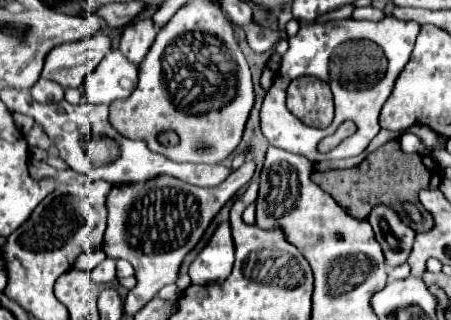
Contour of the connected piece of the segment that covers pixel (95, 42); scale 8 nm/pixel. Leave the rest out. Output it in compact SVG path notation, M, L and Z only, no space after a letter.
M103 33L57 45L47 53L41 77L57 81L61 87L81 87L85 77L99 65L109 49L111 41Z

